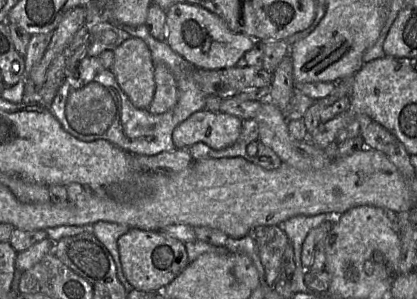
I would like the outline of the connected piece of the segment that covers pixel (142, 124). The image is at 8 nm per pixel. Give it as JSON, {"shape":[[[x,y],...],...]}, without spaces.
{"shape":[[[118,25],[131,37],[138,37],[148,45],[154,64],[164,64],[174,76],[178,89],[177,104],[163,114],[152,114],[137,108],[119,86],[114,73],[103,67],[98,57],[86,56],[74,72],[69,72],[57,90],[50,106],[54,117],[65,131],[79,140],[106,140],[131,154],[156,155],[176,150],[172,141],[174,129],[196,111],[205,109],[206,94],[192,79],[196,67],[172,50],[166,41],[153,38],[144,25]]]}

